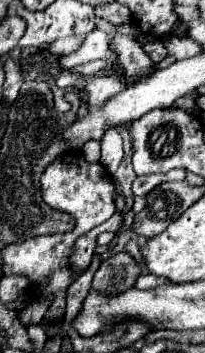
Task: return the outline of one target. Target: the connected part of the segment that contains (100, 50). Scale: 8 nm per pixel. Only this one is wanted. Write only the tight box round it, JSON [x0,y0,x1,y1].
[59,31,117,67]

